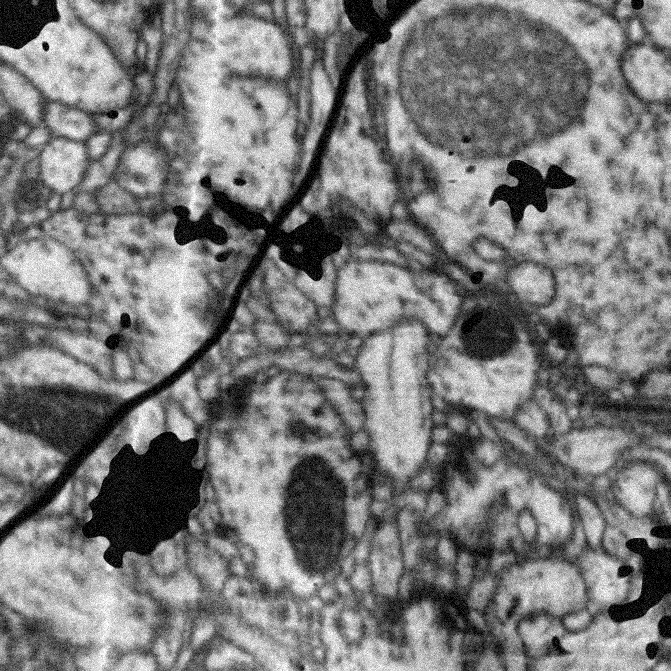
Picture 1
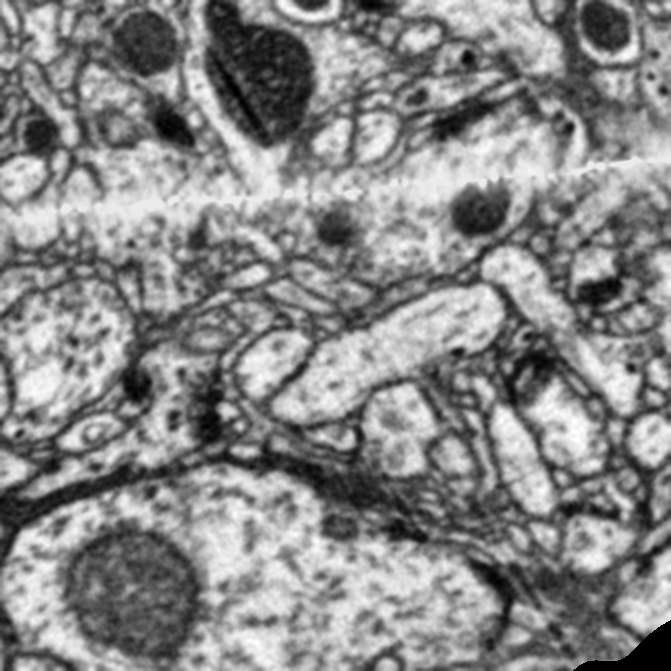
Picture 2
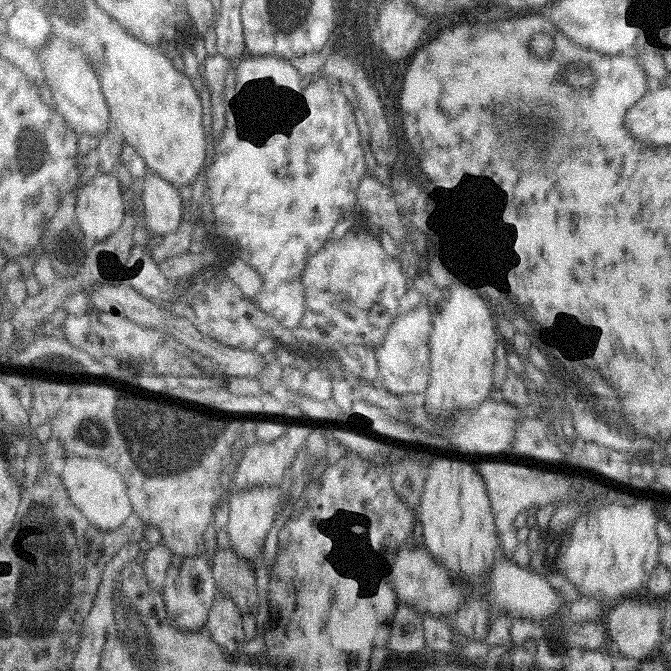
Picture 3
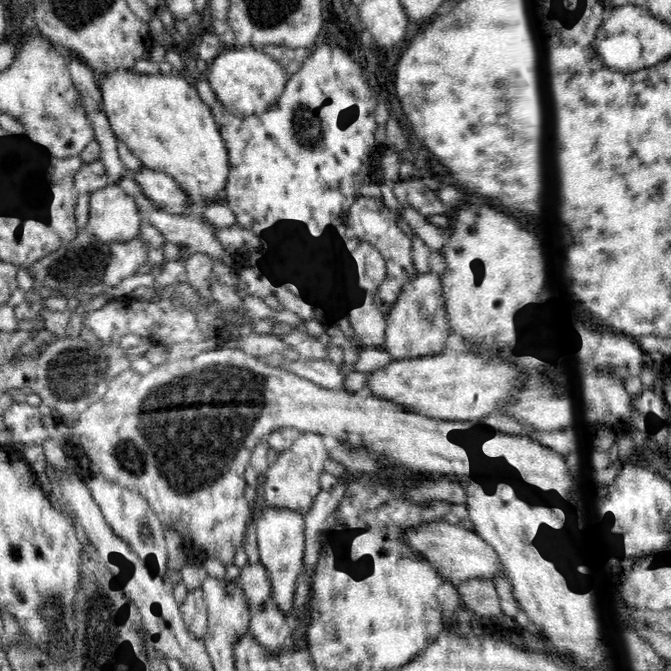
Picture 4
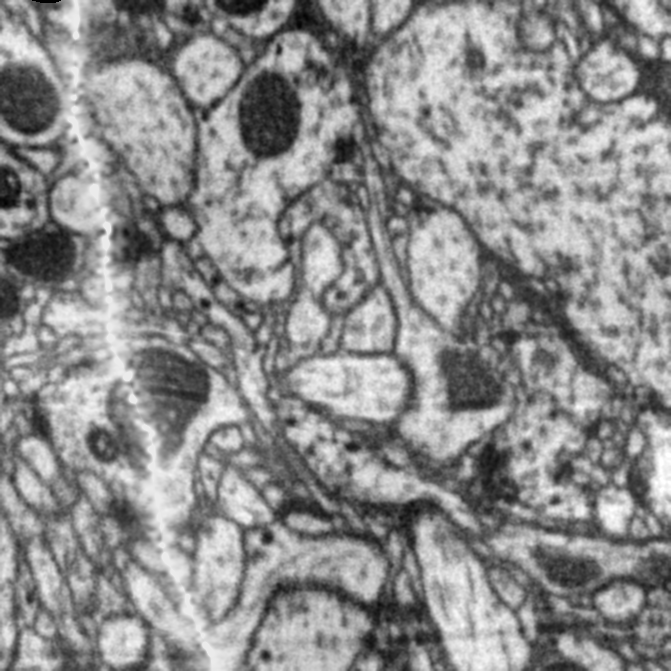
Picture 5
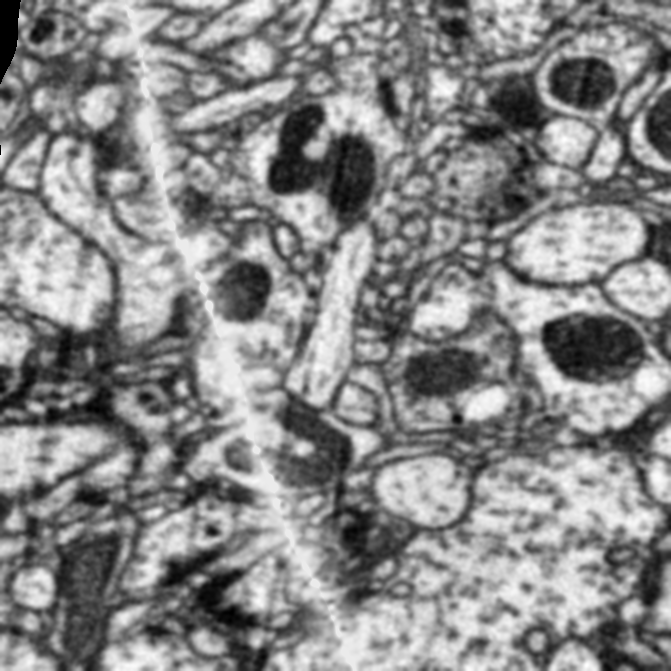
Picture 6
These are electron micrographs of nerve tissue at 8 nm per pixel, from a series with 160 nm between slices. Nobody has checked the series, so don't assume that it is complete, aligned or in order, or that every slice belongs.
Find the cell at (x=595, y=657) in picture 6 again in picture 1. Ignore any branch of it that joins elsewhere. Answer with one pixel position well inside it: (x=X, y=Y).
(x=654, y=77)

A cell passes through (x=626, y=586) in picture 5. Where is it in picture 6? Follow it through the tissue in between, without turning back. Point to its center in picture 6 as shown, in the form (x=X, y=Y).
(x=34, y=589)

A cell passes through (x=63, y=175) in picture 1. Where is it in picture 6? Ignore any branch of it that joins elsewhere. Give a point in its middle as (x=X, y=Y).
(x=564, y=141)

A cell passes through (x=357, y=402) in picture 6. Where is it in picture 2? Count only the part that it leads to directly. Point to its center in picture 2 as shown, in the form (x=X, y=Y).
(x=264, y=369)

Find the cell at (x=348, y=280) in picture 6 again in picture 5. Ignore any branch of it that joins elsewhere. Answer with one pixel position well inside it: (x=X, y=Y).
(x=377, y=389)

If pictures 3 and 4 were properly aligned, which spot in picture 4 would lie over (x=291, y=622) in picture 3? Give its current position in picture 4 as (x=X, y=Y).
(x=339, y=587)

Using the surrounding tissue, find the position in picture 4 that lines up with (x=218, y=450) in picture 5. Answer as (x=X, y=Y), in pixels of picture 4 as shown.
(x=274, y=465)

